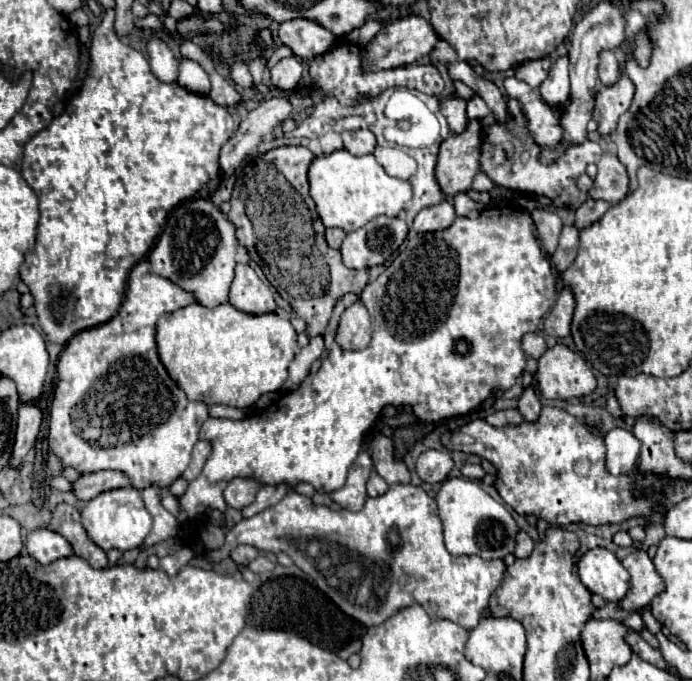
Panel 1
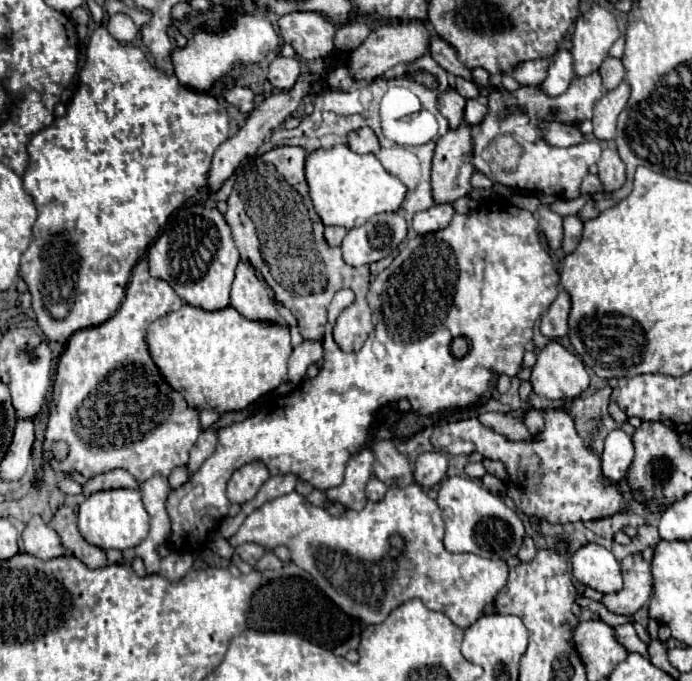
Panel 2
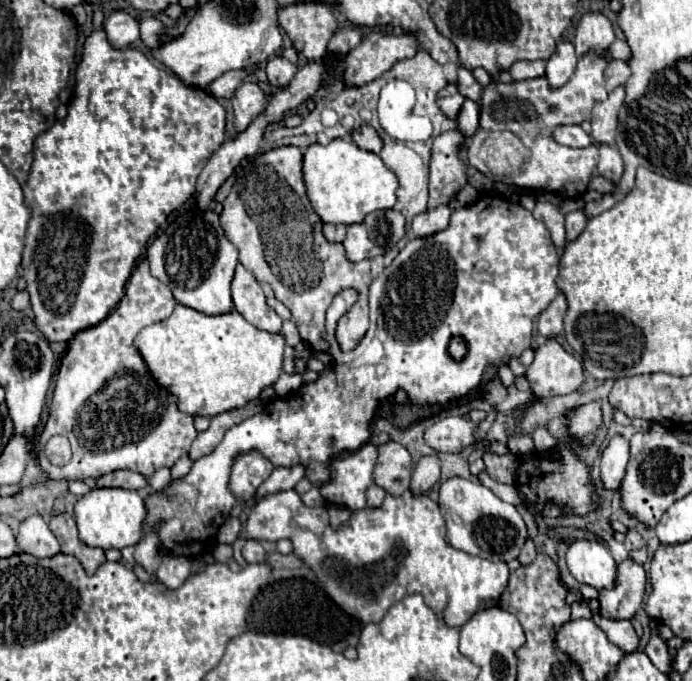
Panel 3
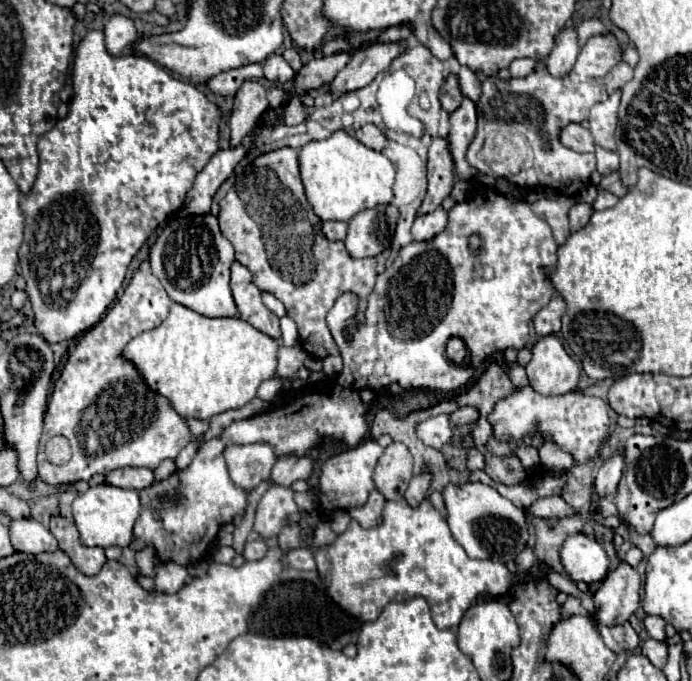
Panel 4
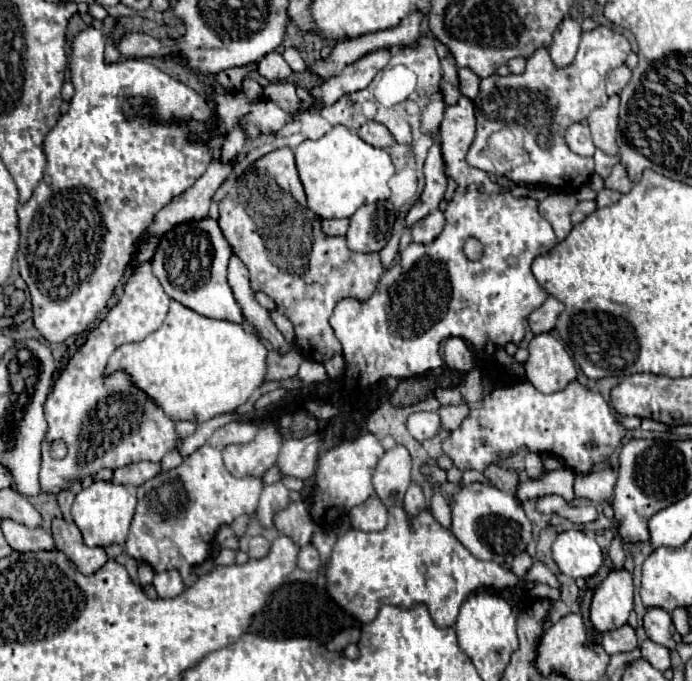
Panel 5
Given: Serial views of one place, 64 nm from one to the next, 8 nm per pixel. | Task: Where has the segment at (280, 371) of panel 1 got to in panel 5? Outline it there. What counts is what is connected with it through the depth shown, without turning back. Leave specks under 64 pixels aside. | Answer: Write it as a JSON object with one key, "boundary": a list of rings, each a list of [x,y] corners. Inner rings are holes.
{"boundary":[[[172,300],[170,312],[164,320],[164,324],[140,342],[122,344],[112,354],[106,370],[108,372],[124,370],[126,374],[130,374],[134,384],[140,390],[144,390],[150,398],[154,398],[170,418],[206,422],[214,416],[236,410],[250,398],[250,394],[266,378],[268,352],[270,352],[270,344],[264,344],[252,328],[248,328],[244,324],[228,322],[228,320],[212,320],[212,318],[200,316],[194,310]]]}

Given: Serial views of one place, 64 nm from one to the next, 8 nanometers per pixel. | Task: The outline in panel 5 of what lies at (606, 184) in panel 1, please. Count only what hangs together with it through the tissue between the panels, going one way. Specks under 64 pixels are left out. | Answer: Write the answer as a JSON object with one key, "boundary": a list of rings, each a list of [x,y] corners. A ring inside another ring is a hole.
{"boundary":[[[596,150],[596,154],[594,154],[594,162],[596,162],[594,172],[600,174],[602,178],[606,178],[606,176],[612,172],[614,164],[618,164],[618,156],[608,156],[608,154]]]}

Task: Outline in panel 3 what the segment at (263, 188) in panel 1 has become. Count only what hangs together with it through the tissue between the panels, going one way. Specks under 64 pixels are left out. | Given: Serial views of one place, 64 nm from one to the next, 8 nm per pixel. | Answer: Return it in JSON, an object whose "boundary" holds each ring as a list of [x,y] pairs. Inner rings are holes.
{"boundary":[[[282,146],[256,156],[248,174],[246,206],[240,192],[234,188],[224,200],[220,224],[228,240],[240,250],[240,264],[252,270],[258,282],[270,284],[276,298],[292,312],[292,322],[302,340],[326,352],[324,316],[328,304],[344,288],[354,288],[358,292],[358,302],[368,302],[372,274],[370,260],[348,262],[342,244],[330,244],[322,236],[322,220],[312,210],[306,196],[302,156],[302,150],[296,146]]]}

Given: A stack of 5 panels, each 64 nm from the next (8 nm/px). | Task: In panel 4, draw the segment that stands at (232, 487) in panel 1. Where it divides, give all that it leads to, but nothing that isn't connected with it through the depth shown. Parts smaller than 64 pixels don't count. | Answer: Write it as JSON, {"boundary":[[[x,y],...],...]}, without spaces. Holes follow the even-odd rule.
{"boundary":[[[248,444],[248,446],[230,446],[224,452],[228,472],[232,482],[238,488],[250,492],[262,480],[270,476],[272,464],[276,464],[276,456],[272,446],[268,444]]]}

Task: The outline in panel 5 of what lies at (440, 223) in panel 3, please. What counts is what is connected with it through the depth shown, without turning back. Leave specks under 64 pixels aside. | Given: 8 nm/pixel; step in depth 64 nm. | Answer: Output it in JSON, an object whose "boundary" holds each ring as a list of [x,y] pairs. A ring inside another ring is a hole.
{"boundary":[[[434,210],[430,212],[426,218],[418,220],[414,226],[412,226],[412,240],[414,242],[420,242],[420,244],[428,244],[432,242],[444,228],[444,214],[440,210]]]}

